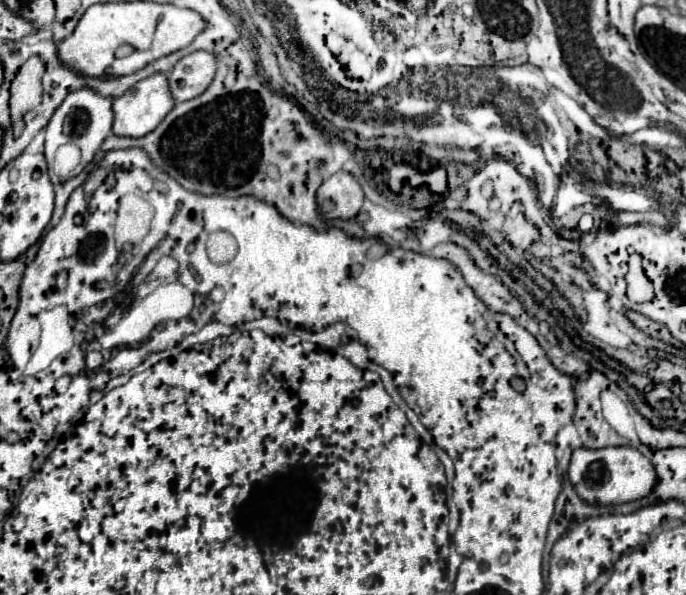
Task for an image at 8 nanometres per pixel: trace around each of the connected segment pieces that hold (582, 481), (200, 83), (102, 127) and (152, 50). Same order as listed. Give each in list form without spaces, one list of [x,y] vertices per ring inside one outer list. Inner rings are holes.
[[[619,446],[619,448],[577,448],[573,450],[571,464],[569,464],[569,480],[579,494],[581,500],[587,504],[621,504],[633,502],[649,494],[653,486],[657,486],[657,472],[653,464],[635,448]]]
[[[193,52],[183,56],[167,74],[175,102],[185,102],[203,94],[213,82],[215,70],[217,62],[215,56],[209,52]]]
[[[87,88],[71,92],[61,102],[61,106],[55,110],[55,114],[51,116],[51,120],[45,128],[45,158],[51,160],[55,156],[55,150],[61,144],[73,142],[81,148],[79,170],[83,170],[93,160],[95,152],[99,150],[99,146],[103,144],[107,134],[111,132],[111,126],[113,126],[113,108],[111,108],[111,100],[107,96],[101,96],[101,94],[87,90]]]
[[[155,2],[93,4],[83,14],[73,34],[61,40],[61,44],[57,46],[57,58],[63,66],[77,70],[77,74],[81,76],[109,80],[133,74],[145,68],[149,62],[189,46],[193,38],[203,30],[203,26],[205,22],[197,12],[173,4],[155,4]],[[121,46],[131,46],[131,52],[121,56]]]

